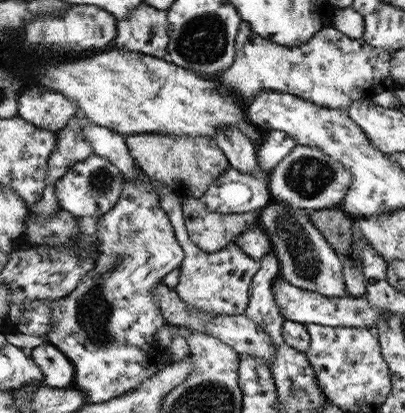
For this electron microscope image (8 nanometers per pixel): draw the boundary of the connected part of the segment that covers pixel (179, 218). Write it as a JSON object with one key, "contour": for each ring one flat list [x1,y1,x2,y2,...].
{"contour":[[156,180,155,183,160,196,159,207,163,208,169,216,173,235,175,235,175,239,181,245,183,255,185,255,180,265,181,275,179,275,179,281,175,287,176,292,189,306,195,306,197,310,203,310,203,312,217,315,243,314,247,311,251,299,252,280,260,271,259,259,265,257,267,253,274,252,267,230,256,224,252,230,240,234,231,244,227,244,219,252,204,252,189,238,184,222,182,198,177,196,164,182]]}

